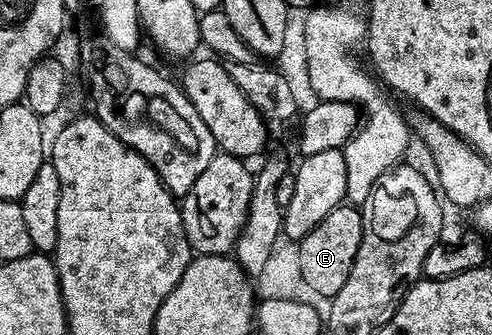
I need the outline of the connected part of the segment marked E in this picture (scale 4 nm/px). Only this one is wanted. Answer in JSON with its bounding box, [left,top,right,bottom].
[299,204,364,298]

